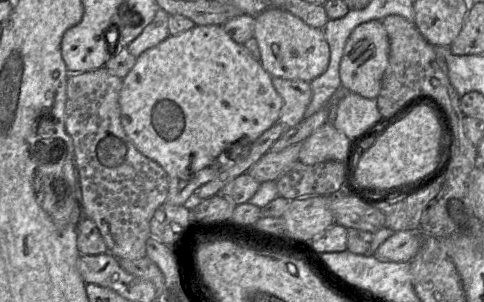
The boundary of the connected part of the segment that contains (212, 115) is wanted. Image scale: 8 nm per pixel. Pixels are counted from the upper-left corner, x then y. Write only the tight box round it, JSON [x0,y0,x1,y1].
[119,25,283,206]

